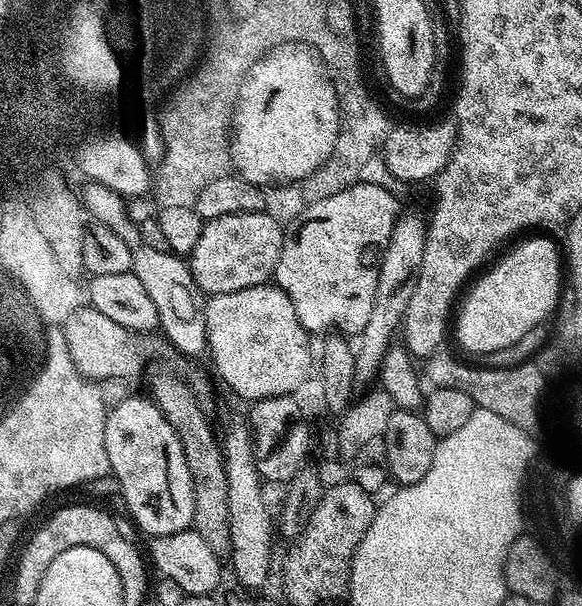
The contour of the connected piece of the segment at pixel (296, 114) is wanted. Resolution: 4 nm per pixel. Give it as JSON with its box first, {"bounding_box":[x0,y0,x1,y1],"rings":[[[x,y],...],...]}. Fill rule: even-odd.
{"bounding_box":[231,43,336,188],"rings":[[[284,43],[268,58],[266,66],[252,77],[247,92],[241,98],[231,148],[239,177],[263,188],[285,187],[286,182],[301,183],[301,176],[315,170],[318,162],[331,155],[336,135],[335,115],[332,81],[321,63],[321,55],[308,43]]]}

